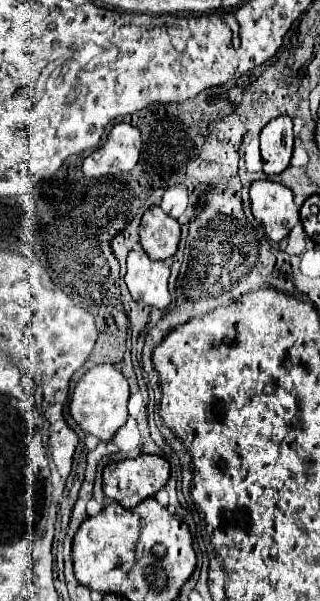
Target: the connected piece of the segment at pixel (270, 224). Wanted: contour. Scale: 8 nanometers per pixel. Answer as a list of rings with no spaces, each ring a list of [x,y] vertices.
[[[255,181],[251,185],[251,209],[273,241],[287,237],[293,225],[299,223],[299,207],[293,201],[291,189],[283,183]]]

